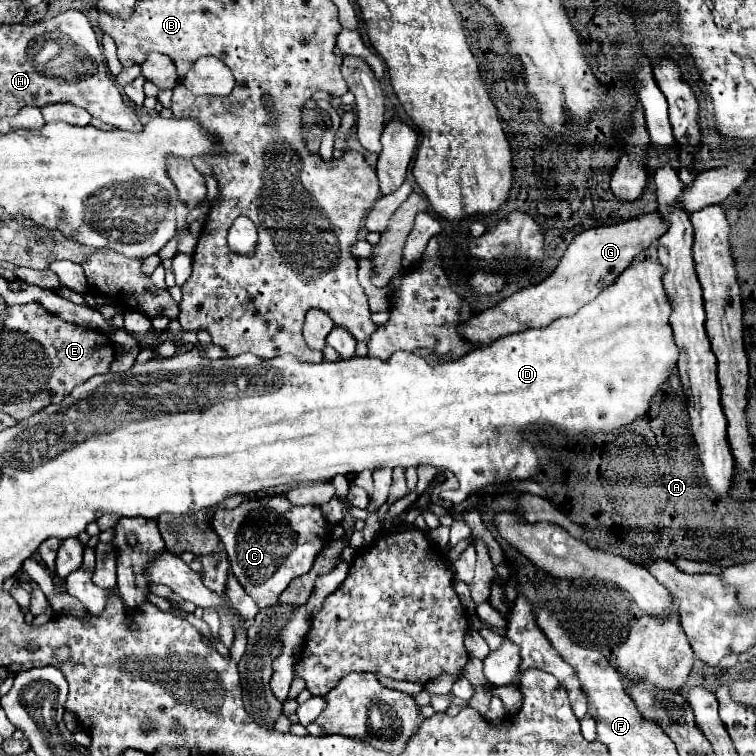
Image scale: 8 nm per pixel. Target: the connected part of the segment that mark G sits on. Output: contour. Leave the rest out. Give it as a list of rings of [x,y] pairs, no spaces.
[[[652,211],[616,225],[602,225],[578,233],[578,237],[574,237],[568,245],[562,261],[558,263],[552,275],[548,275],[538,285],[520,289],[518,293],[486,309],[484,313],[462,321],[458,325],[460,337],[472,343],[474,347],[486,347],[504,335],[526,331],[532,327],[544,327],[558,317],[576,313],[576,309],[592,301],[604,287],[616,281],[616,277],[632,263],[632,259],[646,247],[650,247],[654,241],[658,241],[666,231],[666,217],[662,217],[660,211]]]

